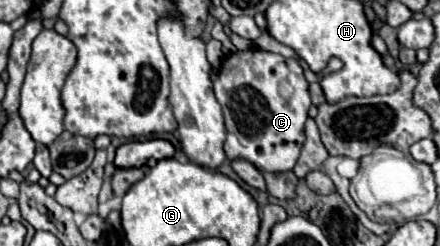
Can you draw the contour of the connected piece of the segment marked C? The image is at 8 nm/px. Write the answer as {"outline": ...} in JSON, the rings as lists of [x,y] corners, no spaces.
{"outline":[[[249,48],[249,50],[237,52],[225,58],[213,86],[215,86],[215,96],[219,104],[223,106],[223,116],[225,116],[225,128],[227,128],[225,154],[227,158],[229,160],[243,158],[261,172],[293,170],[299,158],[299,152],[301,152],[301,142],[305,140],[305,118],[307,118],[307,108],[311,106],[309,82],[305,80],[299,60],[283,58],[281,54],[265,52],[259,48]]]}

